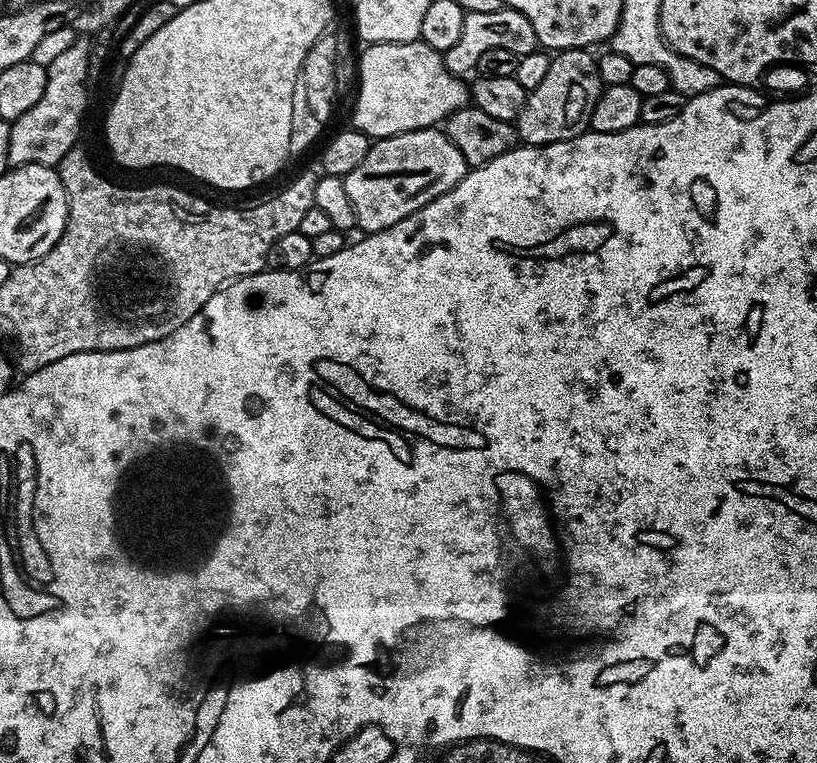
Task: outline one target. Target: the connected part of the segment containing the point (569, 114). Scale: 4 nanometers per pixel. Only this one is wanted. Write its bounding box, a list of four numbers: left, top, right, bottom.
[514,48,602,146]

